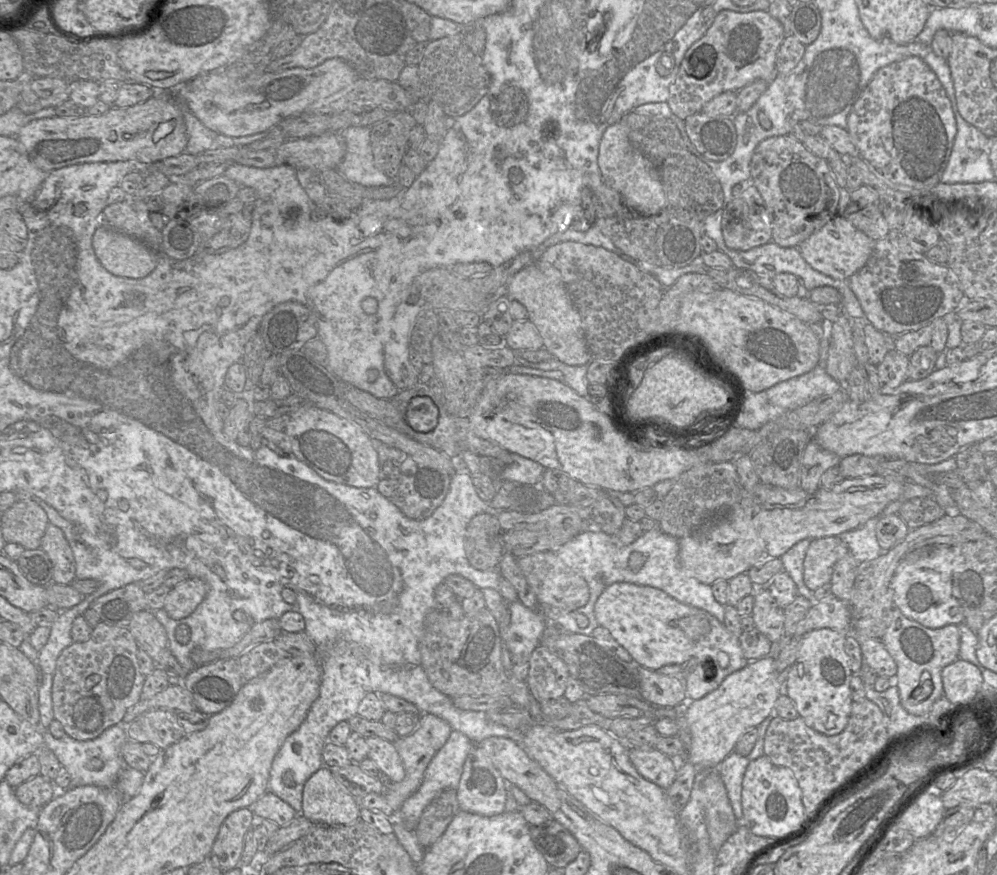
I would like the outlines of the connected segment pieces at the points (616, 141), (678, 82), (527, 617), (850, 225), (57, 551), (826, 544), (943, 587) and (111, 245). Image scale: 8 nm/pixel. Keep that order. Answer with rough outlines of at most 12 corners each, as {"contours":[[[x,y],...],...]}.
{"contours":[[[626,126],[599,144],[605,183],[634,212],[659,214],[667,198],[652,161]],[[766,10],[719,12],[685,52],[680,119],[777,76],[786,33]],[[508,603],[511,654],[529,657],[549,622],[540,609]],[[837,215],[797,248],[813,269],[844,280],[875,241]],[[50,524],[40,548],[53,583],[72,585],[76,563],[63,531]],[[839,536],[813,539],[803,580],[815,591],[830,583],[849,552]],[[952,546],[915,550],[892,580],[894,605],[936,629],[964,623]],[[107,226],[92,246],[108,272],[151,274],[160,255]]]}

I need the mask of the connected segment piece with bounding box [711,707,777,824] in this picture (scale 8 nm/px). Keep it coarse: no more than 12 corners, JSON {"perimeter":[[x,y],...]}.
{"perimeter":[[777,712],[756,727],[749,755],[733,751],[714,770],[721,775],[739,824],[741,792],[751,761],[764,755],[766,730]]}

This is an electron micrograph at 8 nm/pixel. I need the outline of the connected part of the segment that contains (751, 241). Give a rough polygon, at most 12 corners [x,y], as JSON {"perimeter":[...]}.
{"perimeter":[[754,185],[725,206],[726,246],[748,251],[772,241]]}

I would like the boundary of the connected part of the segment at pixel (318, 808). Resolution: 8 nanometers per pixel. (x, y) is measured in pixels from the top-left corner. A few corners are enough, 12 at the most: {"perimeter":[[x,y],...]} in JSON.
{"perimeter":[[321,767],[301,814],[315,824],[359,820],[357,799]]}

